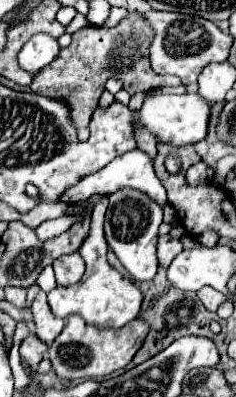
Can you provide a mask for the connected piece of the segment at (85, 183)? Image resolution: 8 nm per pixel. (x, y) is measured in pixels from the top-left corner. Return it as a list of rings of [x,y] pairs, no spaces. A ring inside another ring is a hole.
[[[133,149],[125,155],[119,155],[117,159],[113,159],[107,167],[103,167],[101,171],[81,179],[81,183],[77,183],[75,187],[71,187],[69,191],[65,191],[65,195],[61,197],[63,203],[77,203],[81,199],[89,199],[93,193],[103,193],[103,195],[111,195],[113,191],[119,191],[123,187],[131,187],[131,189],[139,189],[145,195],[149,195],[153,201],[157,201],[157,205],[165,205],[167,203],[167,195],[165,195],[165,187],[161,185],[161,181],[157,179],[155,171],[153,171],[153,161],[139,149]]]

